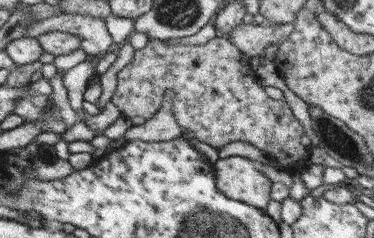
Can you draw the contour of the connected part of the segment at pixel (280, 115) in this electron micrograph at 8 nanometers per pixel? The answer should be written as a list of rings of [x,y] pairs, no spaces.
[[[218,35],[207,41],[205,44],[201,45],[165,45],[163,43],[165,40],[157,40],[156,38],[149,38],[146,45],[137,50],[134,50],[133,58],[127,63],[119,72],[116,74],[116,89],[113,93],[110,101],[118,108],[121,116],[129,118],[132,125],[143,124],[148,118],[151,118],[162,105],[162,100],[164,99],[167,92],[172,94],[172,115],[176,120],[176,123],[183,129],[192,131],[197,137],[197,140],[209,144],[216,150],[221,147],[228,146],[235,142],[239,143],[241,141],[246,142],[248,145],[255,147],[256,149],[262,150],[264,155],[276,164],[276,167],[282,170],[297,172],[299,173],[305,167],[309,166],[307,163],[307,156],[309,156],[309,151],[306,146],[299,143],[299,138],[303,136],[303,129],[301,124],[293,117],[289,107],[287,107],[285,100],[274,100],[271,99],[264,91],[263,87],[256,81],[254,75],[254,70],[249,67],[249,65],[244,60],[242,52],[229,40],[226,36]]]

